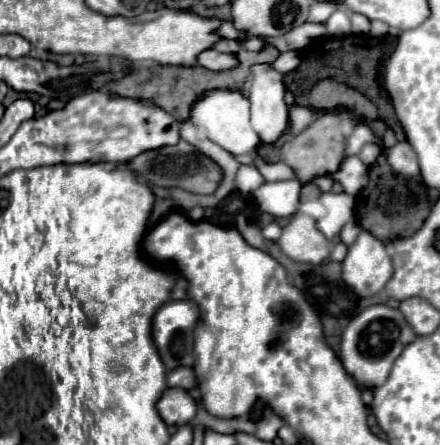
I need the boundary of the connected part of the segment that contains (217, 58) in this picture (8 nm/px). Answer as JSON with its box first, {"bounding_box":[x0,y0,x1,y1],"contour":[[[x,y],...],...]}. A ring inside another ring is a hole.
{"bounding_box":[199,49,239,71],"contour":[[[205,49],[203,53],[199,53],[199,65],[211,71],[221,71],[221,69],[237,67],[239,61],[231,53],[223,53],[219,49]]]}

